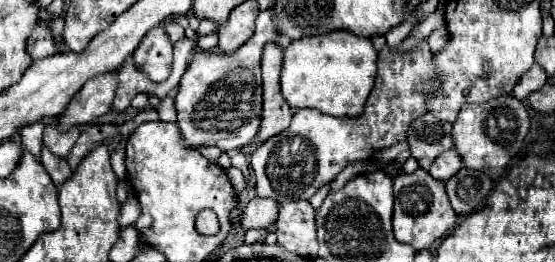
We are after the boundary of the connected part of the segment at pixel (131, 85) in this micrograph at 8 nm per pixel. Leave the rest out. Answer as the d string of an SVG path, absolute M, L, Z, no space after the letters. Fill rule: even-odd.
M126 62L126 70L118 70L118 88L116 88L116 96L114 96L114 108L116 110L126 110L130 100L144 92L144 94L156 94L158 98L164 98L176 84L178 84L180 76L174 76L174 84L154 84L148 82L148 76L136 68L134 62Z

